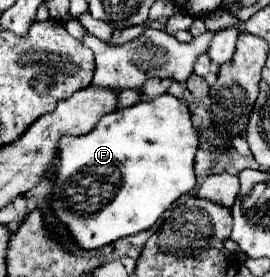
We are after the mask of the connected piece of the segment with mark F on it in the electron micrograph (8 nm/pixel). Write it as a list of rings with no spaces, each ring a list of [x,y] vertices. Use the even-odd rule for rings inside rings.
[[[171,93],[151,101],[139,101],[133,107],[107,113],[93,131],[81,137],[63,137],[59,141],[59,161],[55,167],[57,181],[53,187],[53,213],[61,219],[73,239],[83,249],[97,249],[115,239],[137,235],[149,229],[165,209],[183,193],[195,187],[195,153],[199,149],[199,131],[191,123],[187,103]]]

